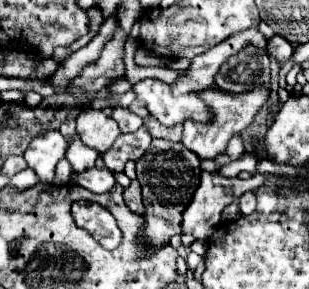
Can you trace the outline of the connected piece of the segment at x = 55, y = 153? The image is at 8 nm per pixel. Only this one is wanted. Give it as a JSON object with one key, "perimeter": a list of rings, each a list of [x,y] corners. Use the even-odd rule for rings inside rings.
{"perimeter":[[[46,130],[44,134],[32,138],[24,158],[28,166],[38,174],[40,182],[52,182],[56,164],[64,158],[68,142],[58,130]]]}

